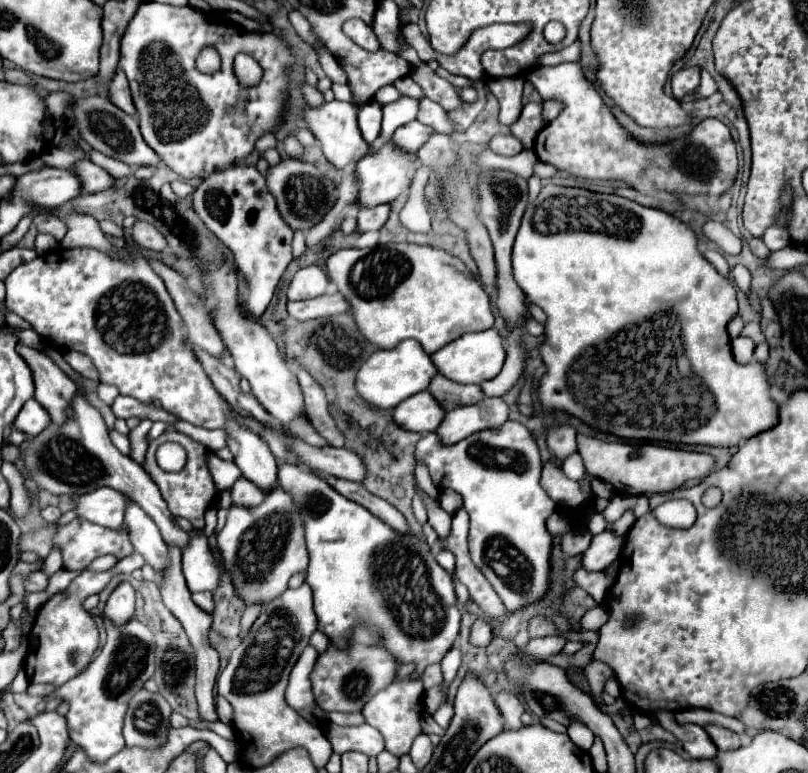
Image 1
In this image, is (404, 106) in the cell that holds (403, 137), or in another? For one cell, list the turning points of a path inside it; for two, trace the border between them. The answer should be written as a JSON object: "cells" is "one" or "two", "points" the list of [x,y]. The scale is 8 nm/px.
{"cells":"two","points":[[389,143],[392,134],[394,134],[394,132],[398,128],[401,128],[404,124],[408,124],[408,122],[413,122],[414,120],[416,120]]}

